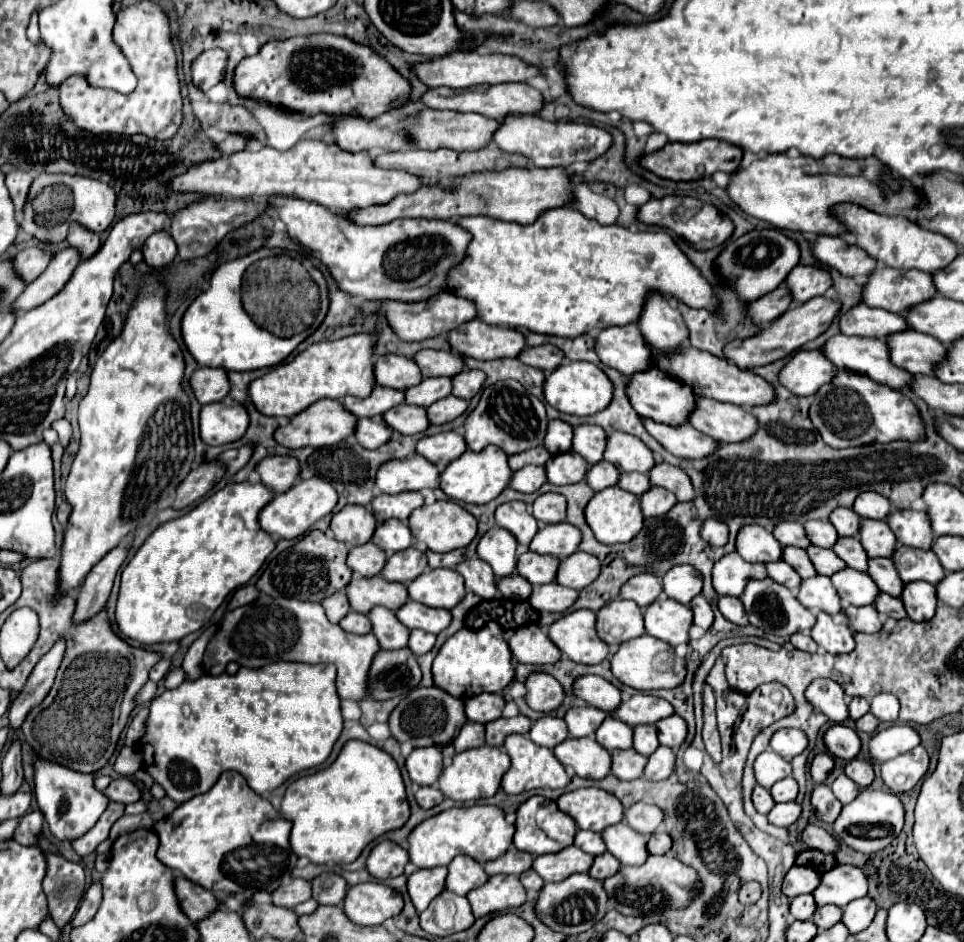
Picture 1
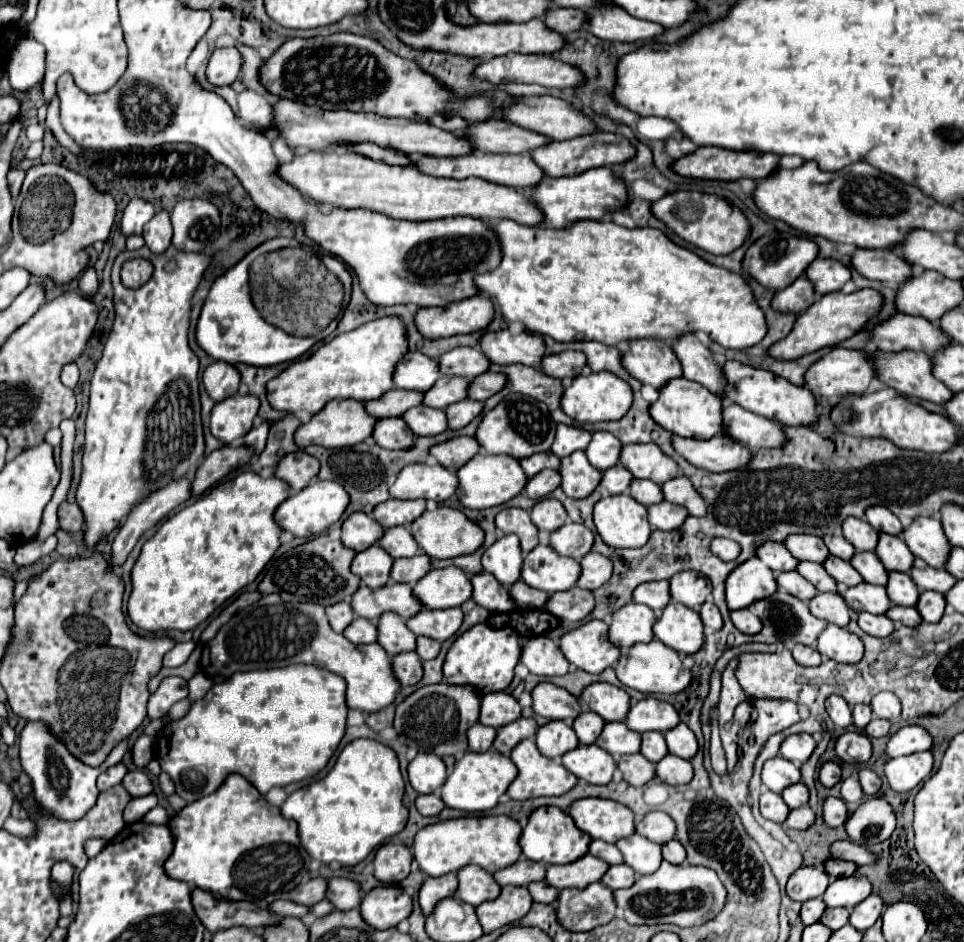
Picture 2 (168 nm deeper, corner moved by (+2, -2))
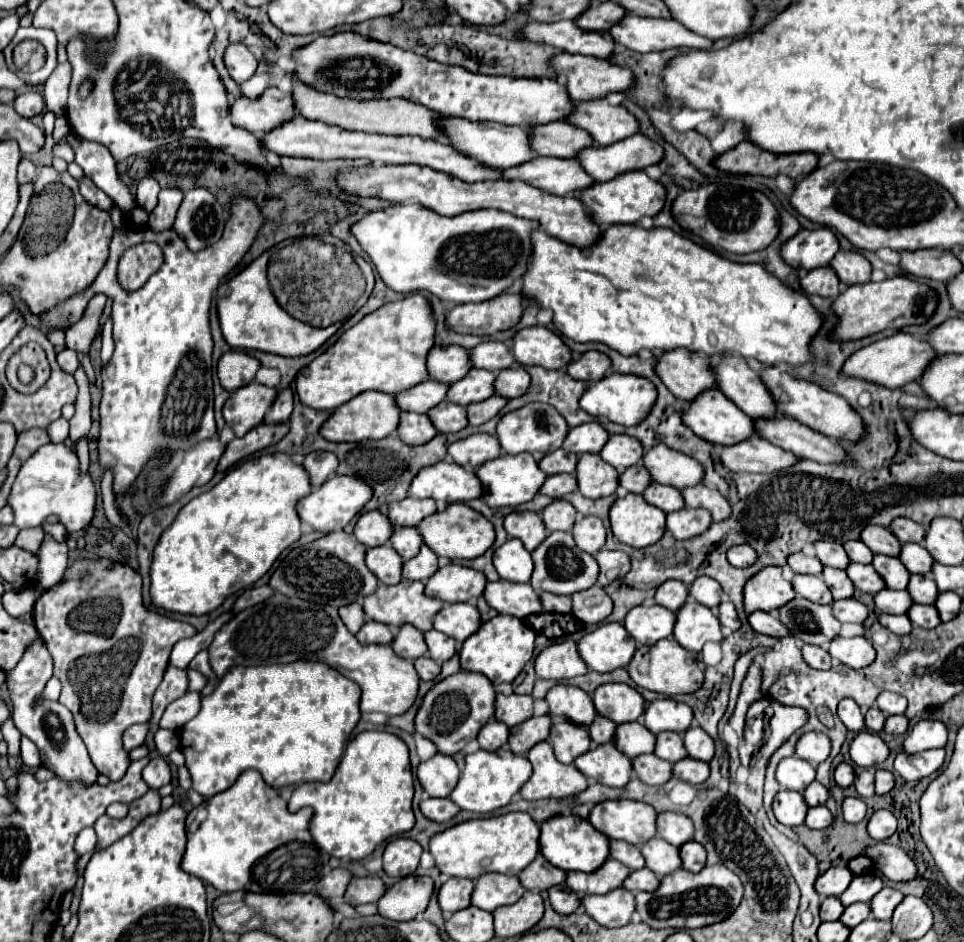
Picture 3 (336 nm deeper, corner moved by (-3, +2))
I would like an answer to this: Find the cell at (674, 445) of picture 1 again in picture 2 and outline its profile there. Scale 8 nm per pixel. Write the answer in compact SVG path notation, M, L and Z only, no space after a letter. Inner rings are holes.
M679 435L671 437L675 451L687 459L691 465L721 473L727 469L741 469L751 459L751 451L731 441L727 435L717 435L711 439L685 439Z

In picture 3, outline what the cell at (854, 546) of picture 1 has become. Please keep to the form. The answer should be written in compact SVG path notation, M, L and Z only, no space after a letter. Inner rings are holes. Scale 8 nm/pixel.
M874 555L872 565L882 575L888 589L906 589L908 587L910 575L908 575L908 569L902 565L902 561L898 557Z

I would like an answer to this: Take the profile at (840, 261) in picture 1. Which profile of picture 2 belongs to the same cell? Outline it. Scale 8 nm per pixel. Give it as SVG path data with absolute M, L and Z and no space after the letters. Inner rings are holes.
M855 249L851 265L865 279L885 281L889 285L899 285L907 273L913 273L913 269L891 249Z

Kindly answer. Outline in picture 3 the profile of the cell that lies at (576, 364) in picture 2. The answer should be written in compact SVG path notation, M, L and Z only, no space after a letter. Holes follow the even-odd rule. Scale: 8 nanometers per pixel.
M588 351L588 353L580 355L578 359L574 359L568 365L568 373L574 379L596 383L602 377L606 377L606 373L610 371L610 367L612 367L612 361L610 361L608 355L604 355L600 351Z

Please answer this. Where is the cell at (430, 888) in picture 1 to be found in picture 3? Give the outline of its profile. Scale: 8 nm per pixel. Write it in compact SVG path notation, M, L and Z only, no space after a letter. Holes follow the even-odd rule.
M448 879L438 891L438 903L444 915L452 915L460 909L470 907L470 897L474 891L474 881L468 879Z

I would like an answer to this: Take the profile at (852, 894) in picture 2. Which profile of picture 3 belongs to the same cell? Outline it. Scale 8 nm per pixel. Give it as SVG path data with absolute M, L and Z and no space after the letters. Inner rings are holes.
M856 875L852 879L852 885L850 889L846 889L842 895L840 895L840 901L848 907L852 903L858 903L858 901L864 901L864 903L870 903L872 897L884 887L884 881L880 875Z

